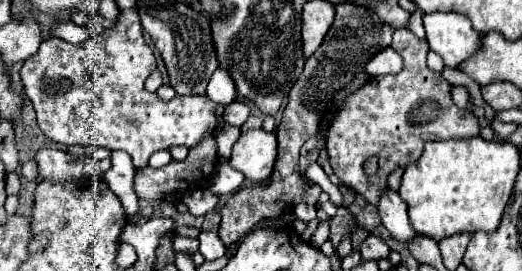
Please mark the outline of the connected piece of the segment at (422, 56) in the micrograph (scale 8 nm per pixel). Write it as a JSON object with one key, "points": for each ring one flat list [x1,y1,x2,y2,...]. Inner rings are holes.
{"points":[[397,29,393,33,393,49,403,57,403,69,395,75,381,75,381,77,369,77,367,83,357,91,345,97,343,105,327,115,329,119,329,129,325,137,325,149,329,153,329,161,333,167,333,173,353,191,361,193,369,201,369,229,377,225,377,203,379,203,379,193,387,189,387,177,395,169,405,169,411,161,419,159,419,153,423,153,423,145,427,141,441,141,441,139,471,139,479,135,479,123,477,117,465,109,459,109,453,99,451,99,451,85,443,79,441,73,433,73,427,67,427,53,429,45,427,39,421,41,417,39,411,31,407,29],[369,157,379,159,379,169,375,175,367,175,363,171,363,163]]}

